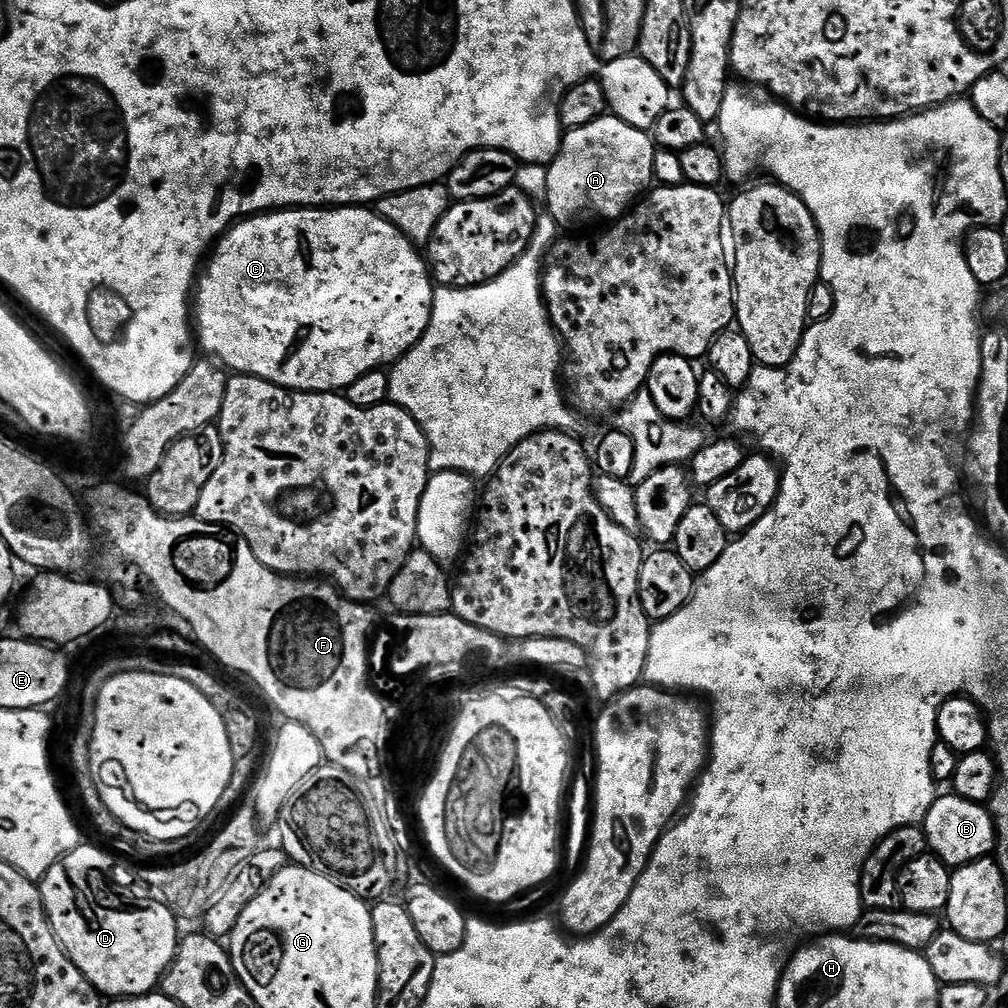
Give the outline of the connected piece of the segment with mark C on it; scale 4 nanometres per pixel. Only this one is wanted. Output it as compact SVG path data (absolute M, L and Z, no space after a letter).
M325 206L322 208L290 208L287 210L273 210L255 216L249 216L241 219L232 225L223 236L220 237L218 243L211 249L210 255L207 257L206 263L203 265L202 271L199 273L198 279L194 285L194 336L200 344L209 352L207 354L213 361L219 362L225 369L231 370L233 373L241 376L257 376L266 382L274 382L283 388L289 388L295 392L335 392L347 390L354 382L358 382L358 378L362 378L362 374L366 374L375 368L384 368L391 366L396 361L402 359L408 351L414 347L422 338L424 331L428 329L430 322L430 314L432 313L432 297L434 295L434 281L430 275L430 269L426 263L425 257L422 255L421 249L417 245L412 244L403 236L397 228L392 225L386 218L382 218L380 213L368 206Z

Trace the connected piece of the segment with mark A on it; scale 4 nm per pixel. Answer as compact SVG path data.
M605 114L587 126L569 129L561 139L560 153L547 165L547 215L560 226L588 224L591 220L619 220L649 191L653 183L652 175L656 172L656 152L658 153L657 145L647 131L632 127L613 114Z

